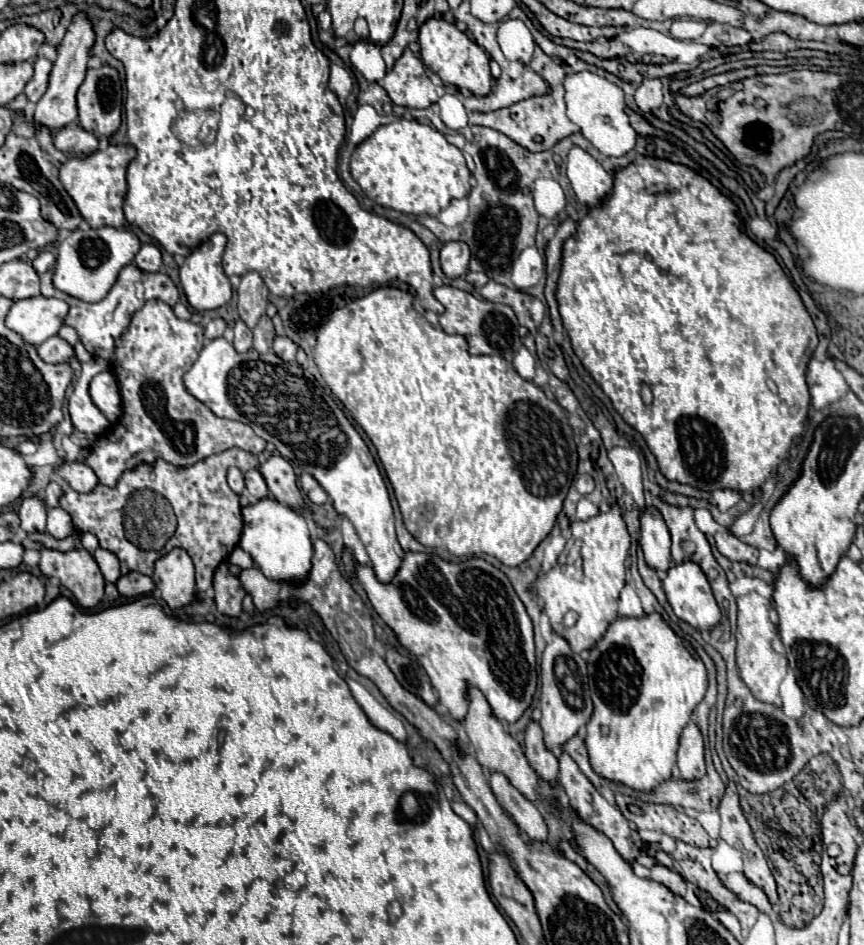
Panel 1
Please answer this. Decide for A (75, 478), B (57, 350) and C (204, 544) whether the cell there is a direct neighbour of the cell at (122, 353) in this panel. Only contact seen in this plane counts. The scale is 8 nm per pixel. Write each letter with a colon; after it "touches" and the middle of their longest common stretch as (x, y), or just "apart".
A: touches (93, 471)
B: apart
C: touches (178, 466)

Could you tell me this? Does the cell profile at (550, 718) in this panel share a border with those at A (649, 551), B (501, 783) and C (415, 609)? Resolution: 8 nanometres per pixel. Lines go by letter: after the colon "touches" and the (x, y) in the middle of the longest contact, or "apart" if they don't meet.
A: apart
B: apart
C: touches (538, 682)

